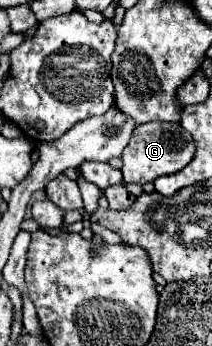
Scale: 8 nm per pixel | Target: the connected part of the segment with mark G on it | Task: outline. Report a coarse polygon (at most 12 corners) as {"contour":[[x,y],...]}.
{"contour":[[142,123],[122,151],[122,181],[148,183],[194,159],[180,123]]}

